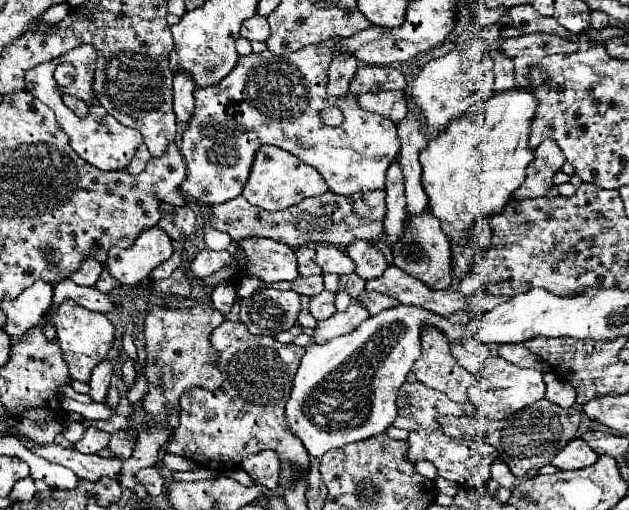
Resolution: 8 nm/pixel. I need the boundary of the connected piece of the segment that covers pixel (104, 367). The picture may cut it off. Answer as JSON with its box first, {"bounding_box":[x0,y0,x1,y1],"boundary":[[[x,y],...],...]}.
{"bounding_box":[89,361,113,403],"boundary":[[[103,361],[93,369],[91,383],[89,383],[89,387],[91,387],[89,397],[95,403],[105,403],[105,395],[107,395],[109,383],[111,383],[111,375],[113,375],[113,365],[109,361]]]}

